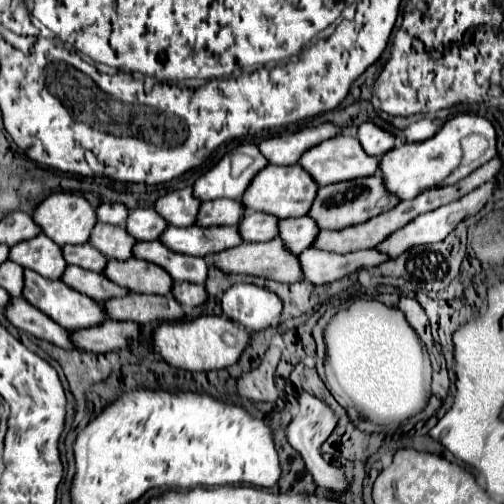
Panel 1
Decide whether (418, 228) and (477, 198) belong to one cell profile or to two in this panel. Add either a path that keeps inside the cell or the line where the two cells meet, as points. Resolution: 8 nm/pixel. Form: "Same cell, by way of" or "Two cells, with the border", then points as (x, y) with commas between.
Same cell, by way of (443, 214)

